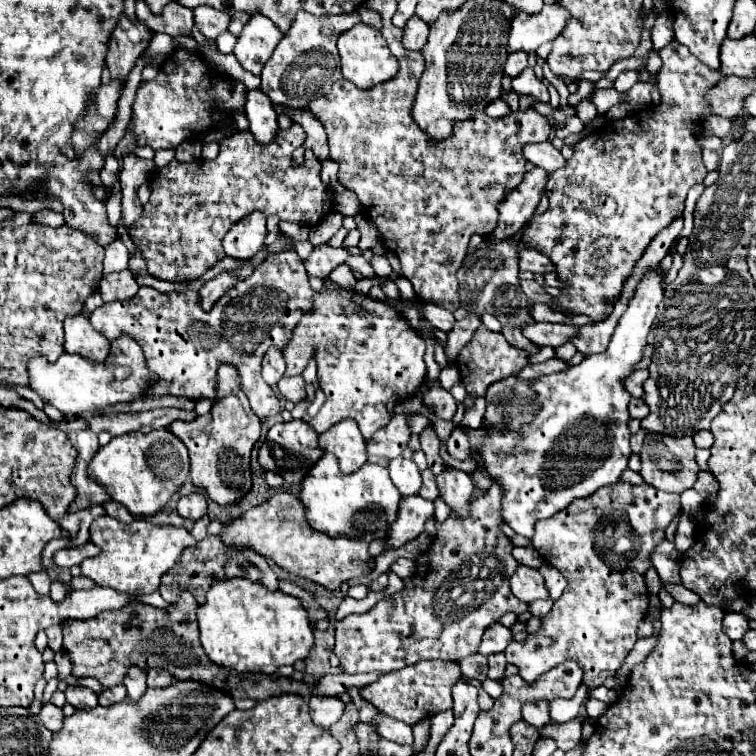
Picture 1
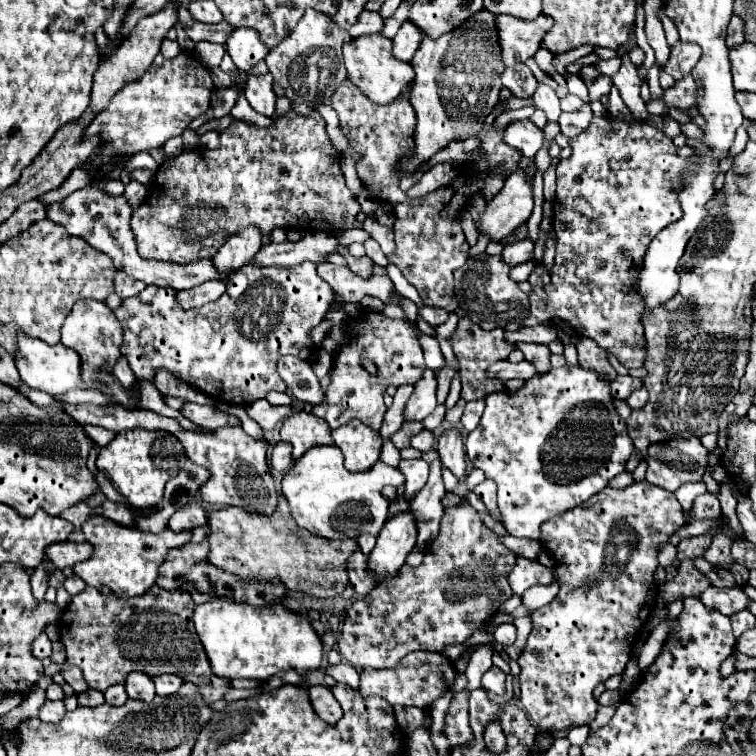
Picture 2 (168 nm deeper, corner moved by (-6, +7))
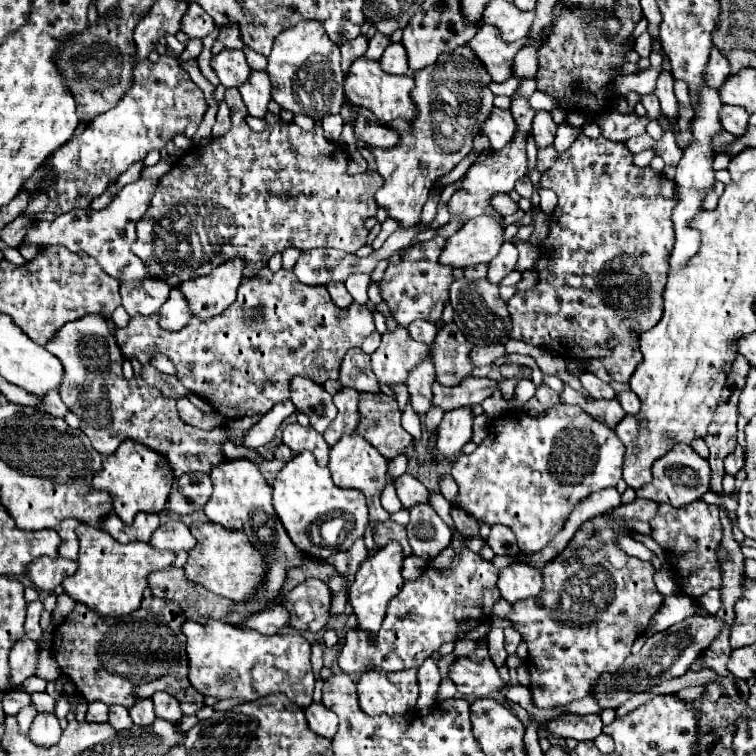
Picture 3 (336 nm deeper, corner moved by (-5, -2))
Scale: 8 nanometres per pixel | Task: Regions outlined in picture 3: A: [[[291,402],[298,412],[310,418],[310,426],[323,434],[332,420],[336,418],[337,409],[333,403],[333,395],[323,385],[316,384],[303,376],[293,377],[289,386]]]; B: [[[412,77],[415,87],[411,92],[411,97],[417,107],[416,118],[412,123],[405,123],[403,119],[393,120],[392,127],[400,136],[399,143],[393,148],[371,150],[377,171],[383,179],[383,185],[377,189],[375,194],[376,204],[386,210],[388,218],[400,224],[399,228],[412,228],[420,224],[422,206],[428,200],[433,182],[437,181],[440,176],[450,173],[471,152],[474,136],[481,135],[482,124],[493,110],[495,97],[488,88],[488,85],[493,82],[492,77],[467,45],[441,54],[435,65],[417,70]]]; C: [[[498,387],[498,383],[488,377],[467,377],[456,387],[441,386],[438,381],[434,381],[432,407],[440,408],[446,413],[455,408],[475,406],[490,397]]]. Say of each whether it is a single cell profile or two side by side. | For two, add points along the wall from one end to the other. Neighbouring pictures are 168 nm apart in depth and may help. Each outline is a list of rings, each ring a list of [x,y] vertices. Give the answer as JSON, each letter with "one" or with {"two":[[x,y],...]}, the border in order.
{"A":"one","B":"one","C":"one"}

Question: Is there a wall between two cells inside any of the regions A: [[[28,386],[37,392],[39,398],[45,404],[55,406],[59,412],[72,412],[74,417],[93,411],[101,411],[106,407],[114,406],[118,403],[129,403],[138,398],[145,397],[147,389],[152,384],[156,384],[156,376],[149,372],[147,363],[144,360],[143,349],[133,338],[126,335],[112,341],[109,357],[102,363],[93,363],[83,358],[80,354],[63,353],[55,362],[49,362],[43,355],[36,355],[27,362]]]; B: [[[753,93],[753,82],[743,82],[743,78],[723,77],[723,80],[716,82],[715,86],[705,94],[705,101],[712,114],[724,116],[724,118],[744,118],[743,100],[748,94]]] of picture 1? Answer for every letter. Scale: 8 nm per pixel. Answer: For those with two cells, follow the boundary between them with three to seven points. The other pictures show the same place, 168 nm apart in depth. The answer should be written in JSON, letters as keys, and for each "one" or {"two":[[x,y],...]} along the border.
{"A":"one","B":"one"}

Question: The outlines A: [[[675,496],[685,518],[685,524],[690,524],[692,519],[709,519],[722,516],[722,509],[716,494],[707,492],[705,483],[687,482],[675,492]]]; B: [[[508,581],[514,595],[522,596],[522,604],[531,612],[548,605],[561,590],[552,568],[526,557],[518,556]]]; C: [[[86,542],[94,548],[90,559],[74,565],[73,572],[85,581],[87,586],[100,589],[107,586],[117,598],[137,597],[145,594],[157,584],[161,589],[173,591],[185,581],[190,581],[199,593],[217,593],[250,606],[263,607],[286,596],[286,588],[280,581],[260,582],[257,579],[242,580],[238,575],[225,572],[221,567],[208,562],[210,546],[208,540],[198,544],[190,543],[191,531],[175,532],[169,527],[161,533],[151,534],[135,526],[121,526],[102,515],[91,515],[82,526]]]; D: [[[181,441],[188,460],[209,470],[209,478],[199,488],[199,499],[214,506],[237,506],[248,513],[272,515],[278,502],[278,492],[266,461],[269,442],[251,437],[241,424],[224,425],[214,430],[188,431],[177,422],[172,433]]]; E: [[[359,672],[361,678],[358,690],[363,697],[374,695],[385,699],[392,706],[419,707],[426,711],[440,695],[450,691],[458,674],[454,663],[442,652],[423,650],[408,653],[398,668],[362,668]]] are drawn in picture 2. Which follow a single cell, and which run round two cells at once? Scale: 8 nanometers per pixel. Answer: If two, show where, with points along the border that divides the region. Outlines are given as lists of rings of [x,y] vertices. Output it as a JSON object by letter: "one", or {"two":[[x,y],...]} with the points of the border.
{"A":{"two":[[706,492],[700,494],[693,501],[689,511],[689,515],[692,518]]},"B":{"two":[[554,576],[549,584],[534,585],[522,596]]},"C":{"two":[[189,543],[173,547],[167,553],[158,569],[156,583]]},"D":"one","E":"one"}

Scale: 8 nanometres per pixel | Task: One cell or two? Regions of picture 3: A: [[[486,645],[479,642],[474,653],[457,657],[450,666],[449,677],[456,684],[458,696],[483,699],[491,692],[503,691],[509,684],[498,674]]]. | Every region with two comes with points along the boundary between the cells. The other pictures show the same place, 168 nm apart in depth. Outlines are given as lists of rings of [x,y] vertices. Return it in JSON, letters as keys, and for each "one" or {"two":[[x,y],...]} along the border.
{"A":"one"}

